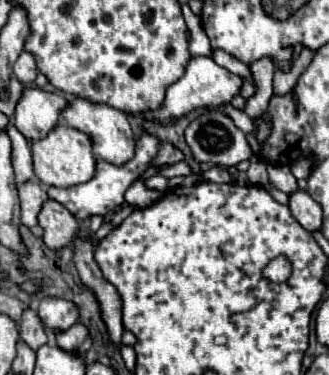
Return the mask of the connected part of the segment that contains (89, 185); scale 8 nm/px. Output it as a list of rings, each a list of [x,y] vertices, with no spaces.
[[[145,134],[145,136],[137,138],[137,154],[127,164],[113,166],[109,162],[97,160],[97,172],[95,172],[95,176],[89,182],[77,184],[77,186],[71,186],[71,188],[49,188],[47,194],[49,194],[51,200],[63,204],[79,220],[86,220],[89,214],[91,216],[93,214],[101,214],[101,216],[111,214],[111,212],[115,212],[123,204],[125,190],[149,168],[153,156],[157,154],[157,148],[159,148],[159,140],[155,136],[151,136],[151,134]]]

